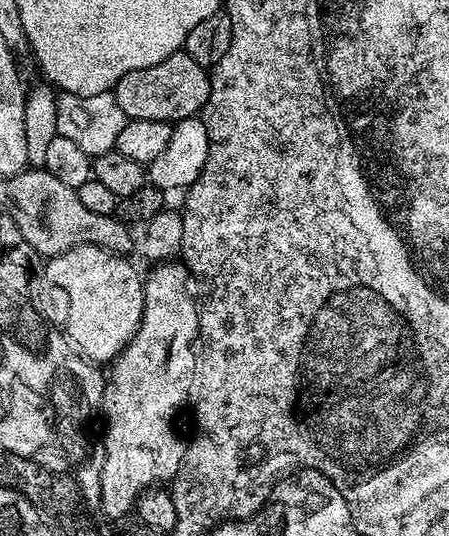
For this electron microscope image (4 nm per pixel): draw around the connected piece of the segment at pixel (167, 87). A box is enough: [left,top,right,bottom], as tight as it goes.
[111,50,209,124]

